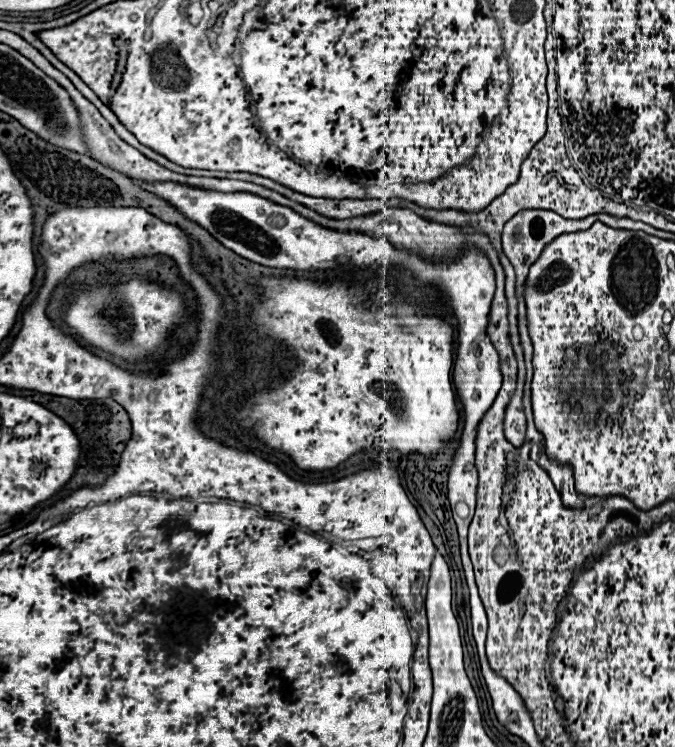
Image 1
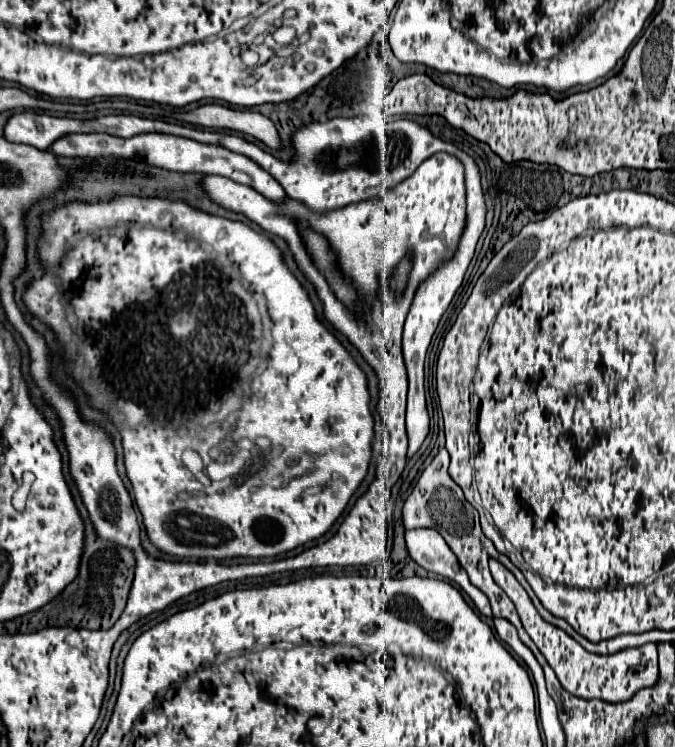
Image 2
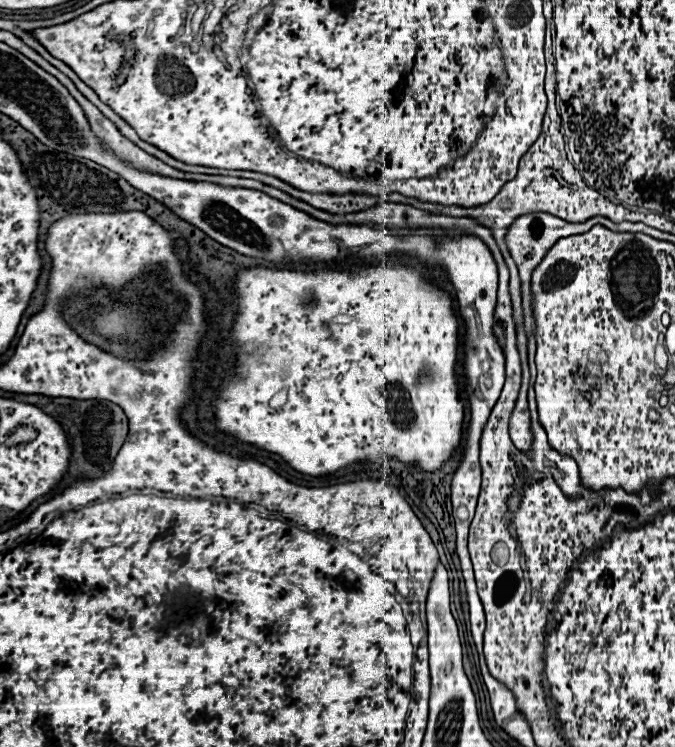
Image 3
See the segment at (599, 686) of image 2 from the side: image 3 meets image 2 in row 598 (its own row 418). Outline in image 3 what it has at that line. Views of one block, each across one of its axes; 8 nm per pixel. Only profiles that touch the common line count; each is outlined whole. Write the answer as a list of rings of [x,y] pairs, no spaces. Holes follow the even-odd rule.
[[[524,374],[524,384],[522,384],[522,390],[520,390],[520,398],[518,398],[514,414],[510,418],[510,438],[512,438],[514,446],[522,452],[530,452],[532,444],[534,444],[532,426],[530,426],[530,412],[524,412],[528,408],[526,394],[528,394],[528,374]]]

